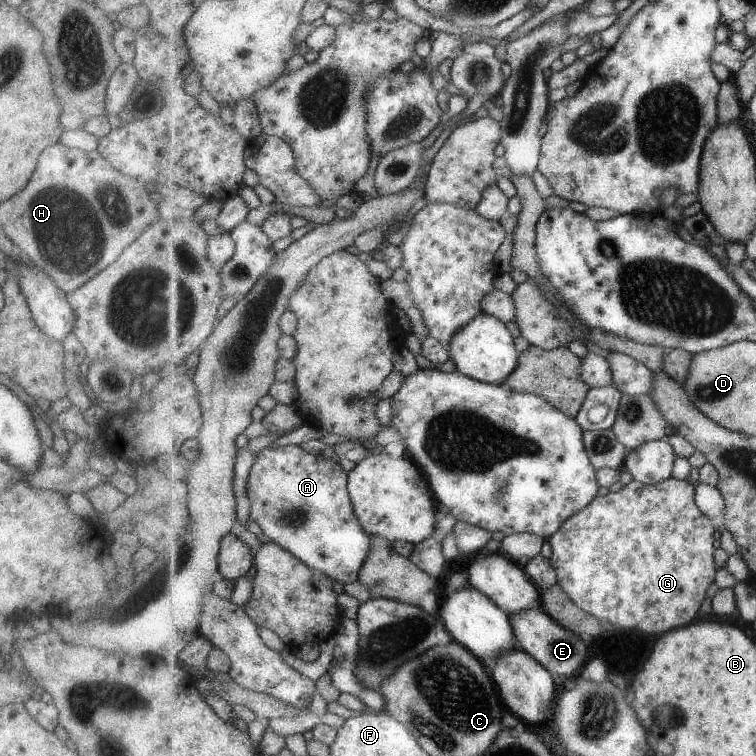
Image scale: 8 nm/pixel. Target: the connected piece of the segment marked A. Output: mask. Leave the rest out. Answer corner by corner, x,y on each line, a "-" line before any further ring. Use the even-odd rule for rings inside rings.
289,445
262,449
256,455
246,482
250,518
262,529
267,541
280,544
307,566
325,572
342,585
359,581
361,568
373,550
371,535
363,528
354,509
348,489
349,477
350,473
343,470
337,460
307,452
299,445

